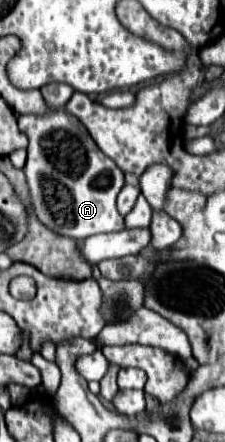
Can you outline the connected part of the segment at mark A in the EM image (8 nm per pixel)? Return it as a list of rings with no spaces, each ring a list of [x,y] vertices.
[[[28,113],[18,115],[18,125],[30,139],[24,175],[34,213],[42,225],[62,237],[78,241],[94,233],[126,229],[124,217],[116,207],[116,197],[124,185],[124,173],[98,149],[86,127],[76,117],[68,113],[48,115],[44,119]]]

